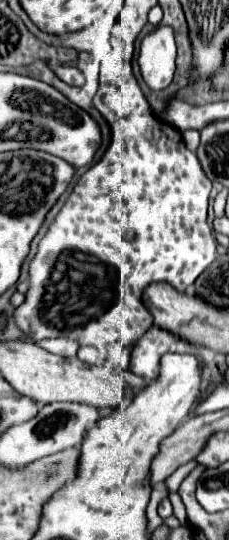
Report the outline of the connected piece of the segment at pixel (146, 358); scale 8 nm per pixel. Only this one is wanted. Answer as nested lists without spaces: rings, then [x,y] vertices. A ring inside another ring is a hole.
[[[149,328],[137,344],[131,348],[131,364],[129,370],[141,378],[155,380],[157,378],[157,368],[161,366],[161,356],[165,352],[177,352],[177,354],[195,354],[197,360],[201,360],[201,368],[205,366],[205,360],[195,344],[185,344],[183,340],[177,340],[173,332],[165,332],[165,328]]]

